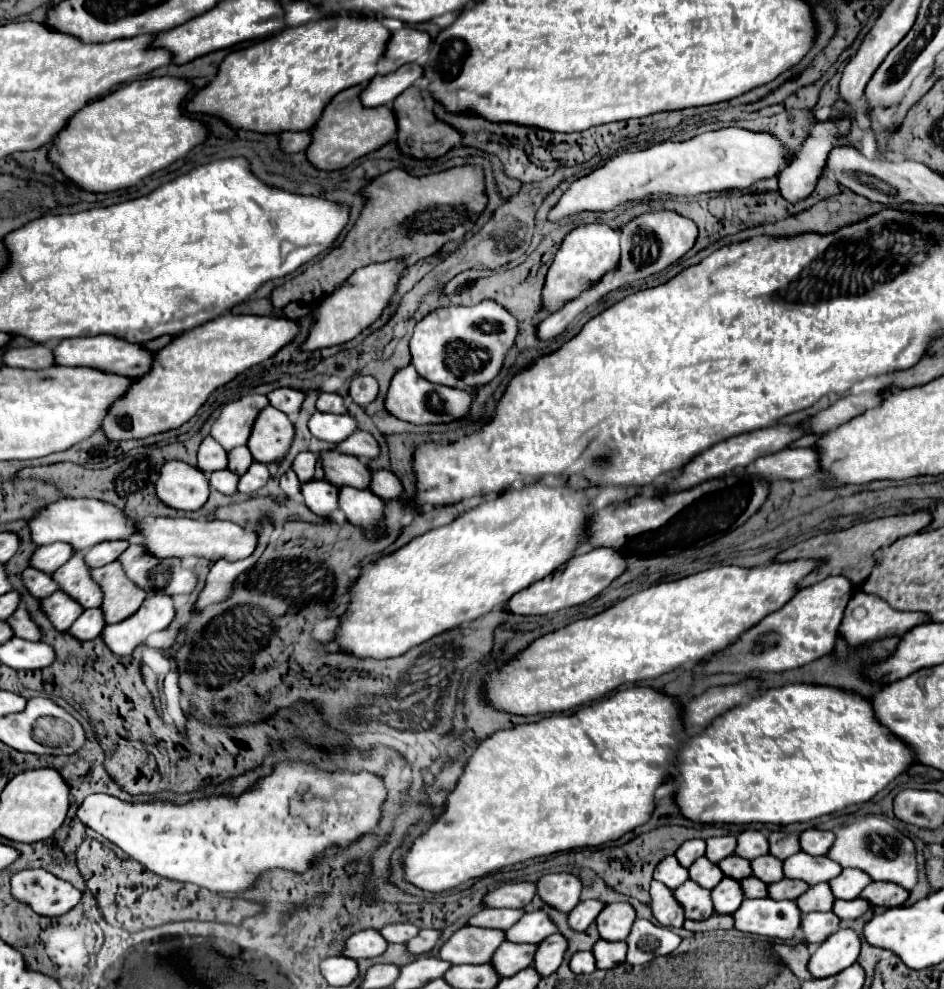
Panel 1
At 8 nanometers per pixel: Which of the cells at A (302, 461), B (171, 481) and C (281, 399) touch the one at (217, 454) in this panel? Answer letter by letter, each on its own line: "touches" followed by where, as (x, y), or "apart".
A: apart
B: touches (201, 469)
C: apart

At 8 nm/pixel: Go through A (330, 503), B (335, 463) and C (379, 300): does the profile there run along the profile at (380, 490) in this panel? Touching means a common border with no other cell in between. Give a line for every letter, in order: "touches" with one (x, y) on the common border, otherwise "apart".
A: apart
B: touches (371, 479)
C: apart

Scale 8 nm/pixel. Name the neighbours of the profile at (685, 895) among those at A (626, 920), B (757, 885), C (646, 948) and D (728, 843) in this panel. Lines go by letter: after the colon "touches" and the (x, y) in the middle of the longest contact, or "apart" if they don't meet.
A: apart
B: apart
C: apart
D: apart

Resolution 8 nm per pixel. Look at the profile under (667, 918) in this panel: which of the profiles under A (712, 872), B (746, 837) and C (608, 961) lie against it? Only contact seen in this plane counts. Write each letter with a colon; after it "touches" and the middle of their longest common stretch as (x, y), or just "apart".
A: apart
B: apart
C: apart

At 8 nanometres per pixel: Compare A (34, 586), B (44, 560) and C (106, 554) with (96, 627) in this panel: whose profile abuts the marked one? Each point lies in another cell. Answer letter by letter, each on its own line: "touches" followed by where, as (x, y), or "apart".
A: apart
B: apart
C: apart

